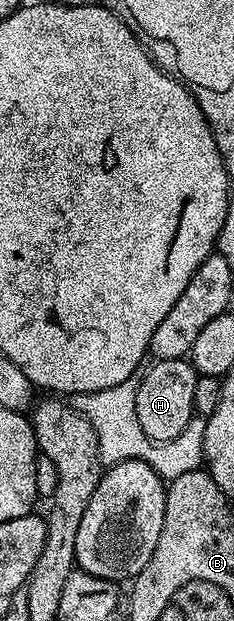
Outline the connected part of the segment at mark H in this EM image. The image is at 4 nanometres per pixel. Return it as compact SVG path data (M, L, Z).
M186 358L160 359L150 364L147 372L142 372L137 389L137 421L145 429L145 437L158 443L168 443L180 438L195 415L193 392L197 389L199 372L195 364Z

